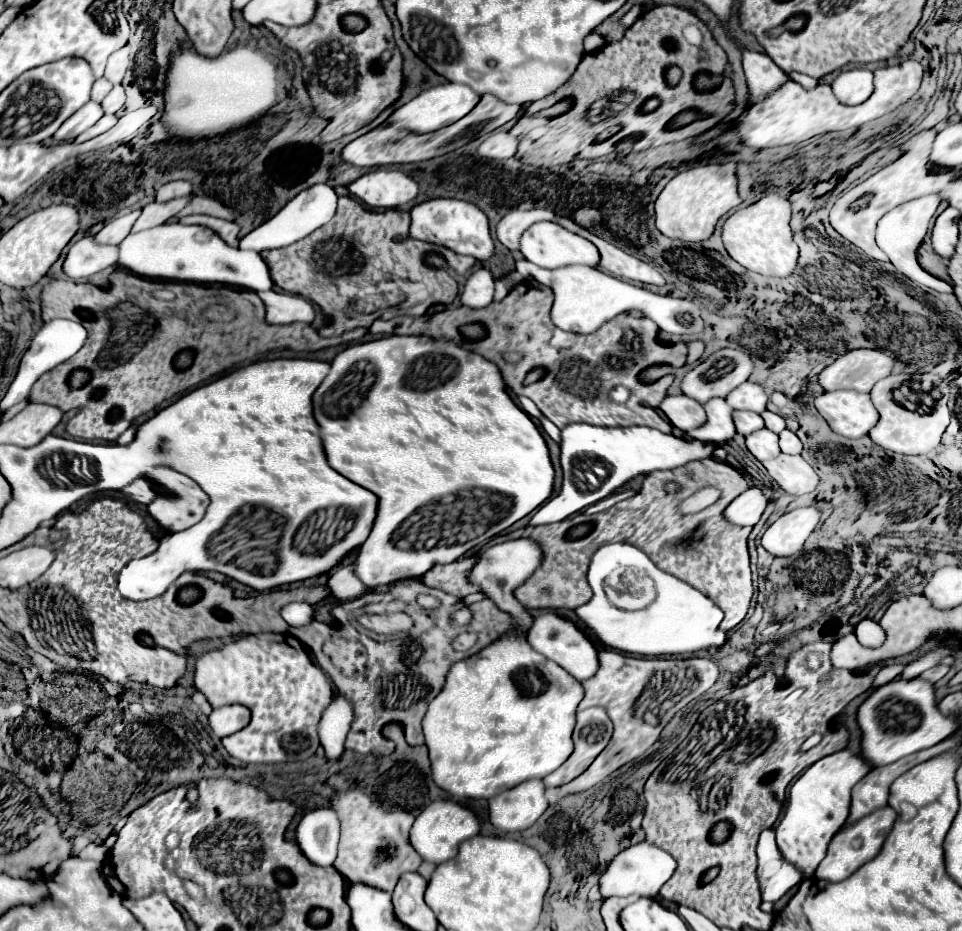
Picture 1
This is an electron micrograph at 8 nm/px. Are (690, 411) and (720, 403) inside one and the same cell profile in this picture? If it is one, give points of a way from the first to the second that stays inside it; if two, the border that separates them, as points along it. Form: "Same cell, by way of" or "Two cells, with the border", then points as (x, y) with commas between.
Two cells, with the border (686, 434), (690, 430), (699, 428), (700, 426), (703, 426), (705, 424), (707, 416), (703, 405)

